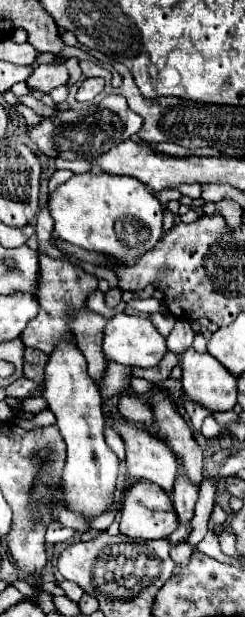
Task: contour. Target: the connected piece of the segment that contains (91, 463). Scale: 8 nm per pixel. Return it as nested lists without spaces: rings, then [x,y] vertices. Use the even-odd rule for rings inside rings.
[[[60,341],[50,353],[44,371],[44,399],[56,415],[56,425],[68,445],[68,457],[62,471],[68,507],[82,511],[86,519],[96,517],[112,503],[120,461],[104,441],[100,389],[88,377],[86,359],[74,341]]]

